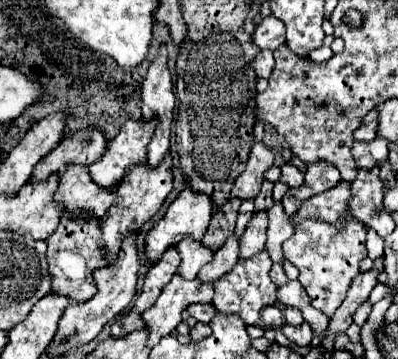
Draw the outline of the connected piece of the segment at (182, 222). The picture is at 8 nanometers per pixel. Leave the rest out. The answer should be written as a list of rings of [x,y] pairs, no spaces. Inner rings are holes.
[[[182,190],[178,194],[178,198],[168,206],[164,218],[160,222],[154,224],[154,228],[148,232],[146,236],[146,256],[148,260],[154,264],[162,258],[162,254],[176,246],[182,238],[196,238],[196,240],[202,240],[208,224],[210,224],[210,218],[212,218],[212,212],[214,212],[214,202],[210,202],[210,198],[206,194],[196,194],[192,190]]]

